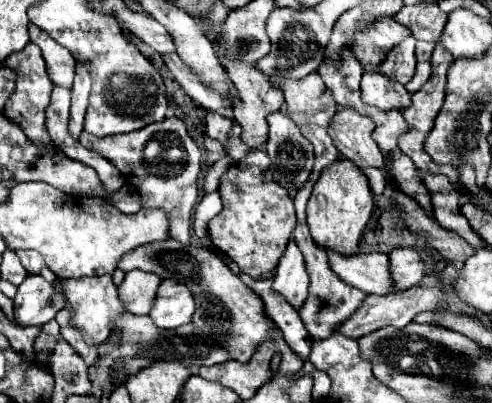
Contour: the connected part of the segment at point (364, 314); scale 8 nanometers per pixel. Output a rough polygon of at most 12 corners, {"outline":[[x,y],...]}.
{"outline":[[436,274],[398,294],[368,294],[338,334],[360,338],[402,328],[436,310],[444,290]]}

